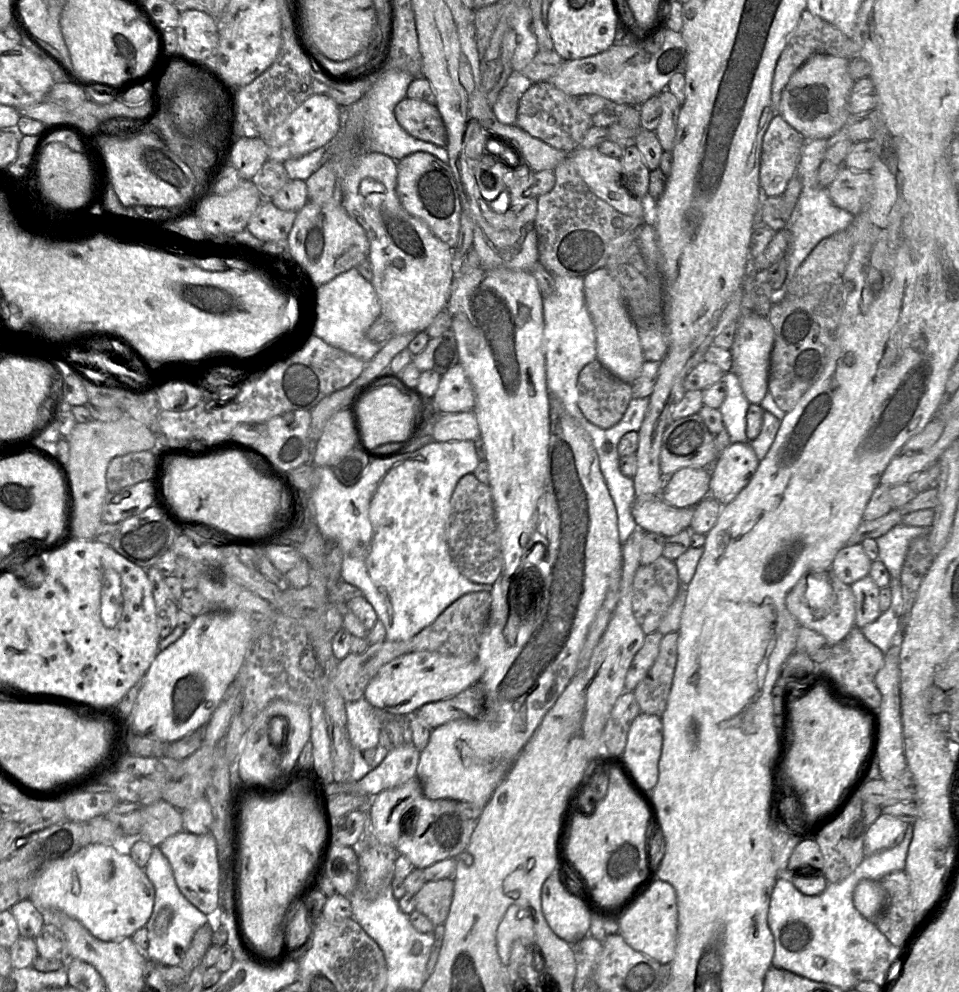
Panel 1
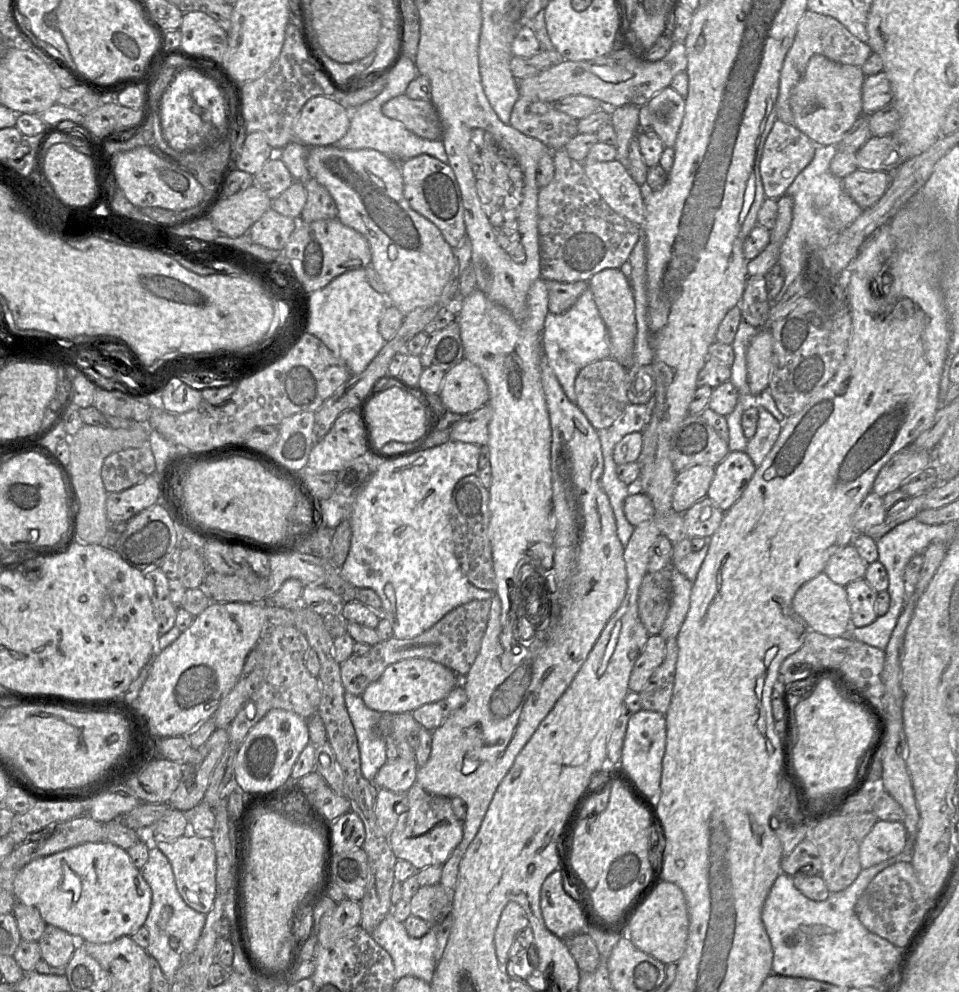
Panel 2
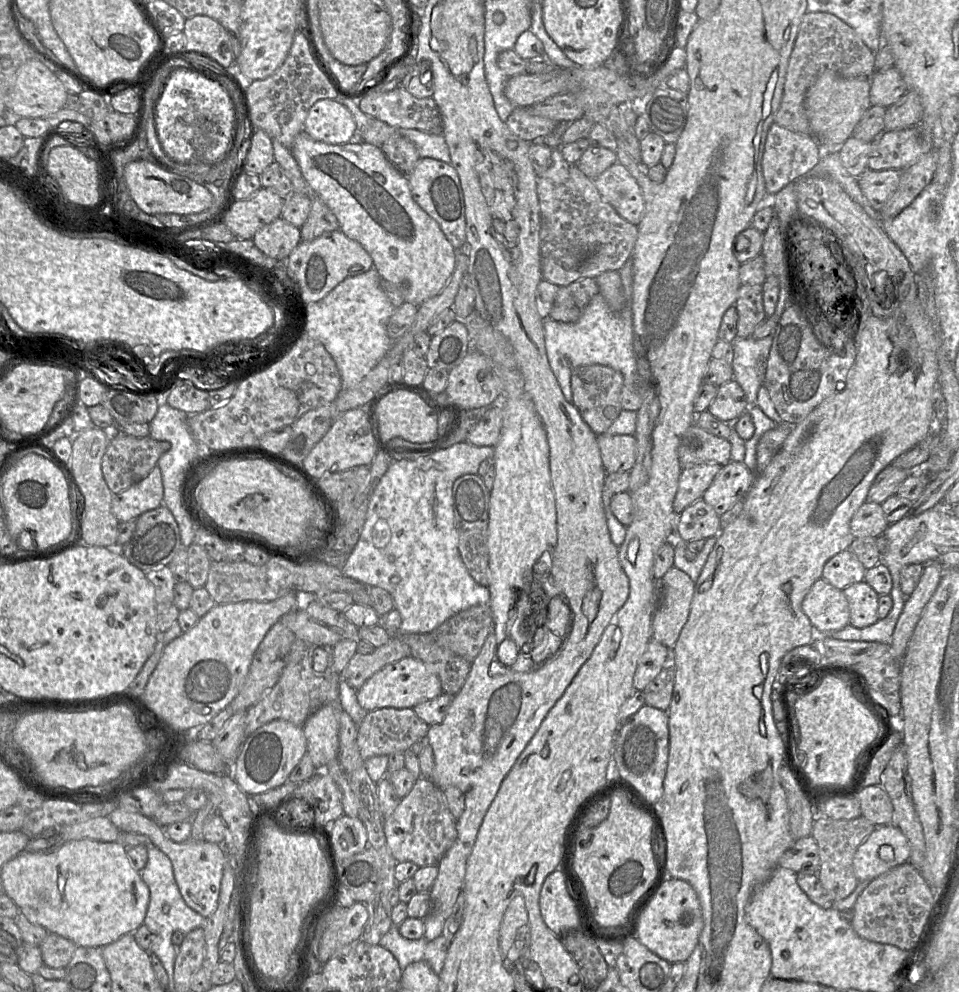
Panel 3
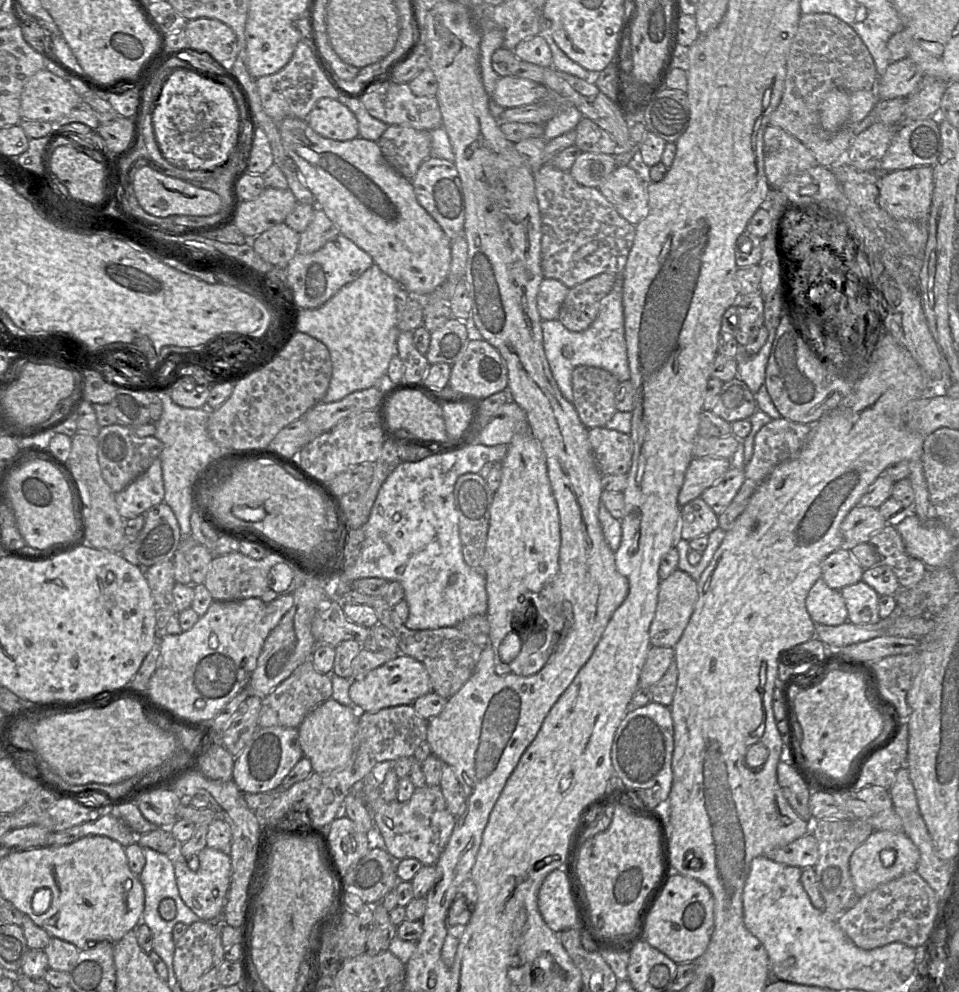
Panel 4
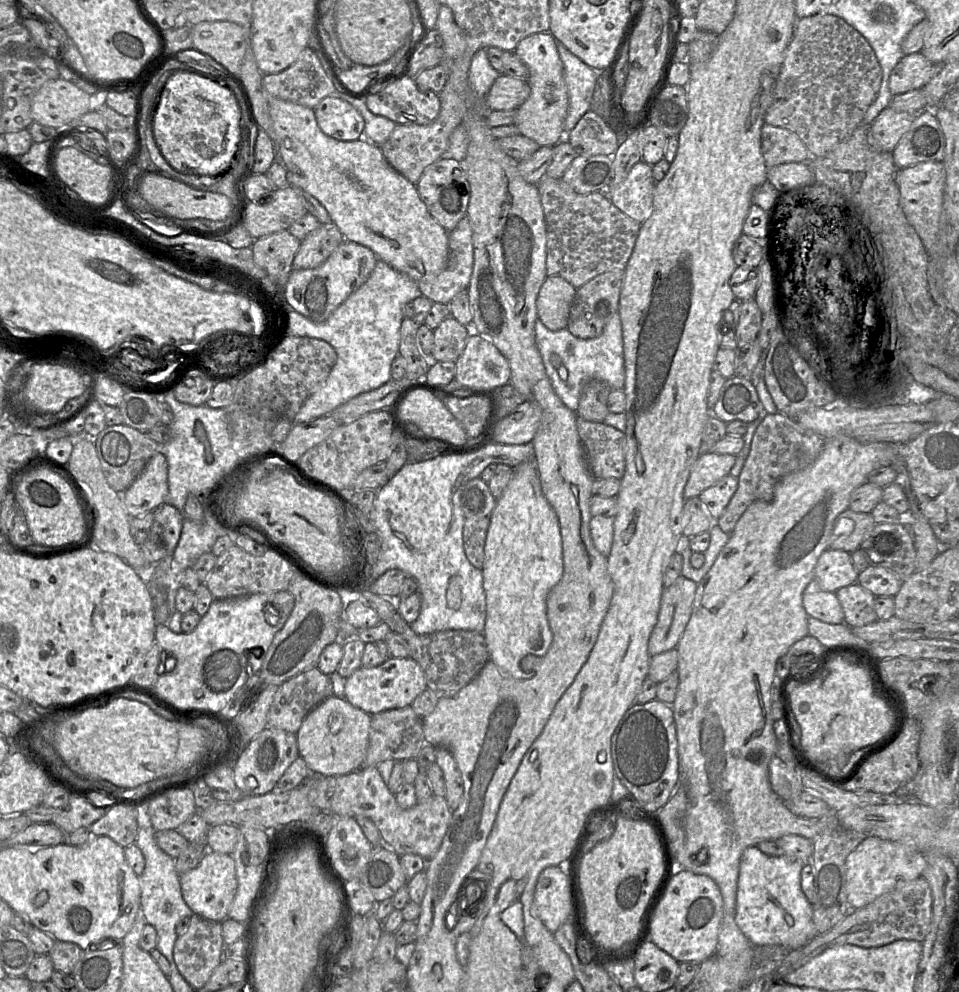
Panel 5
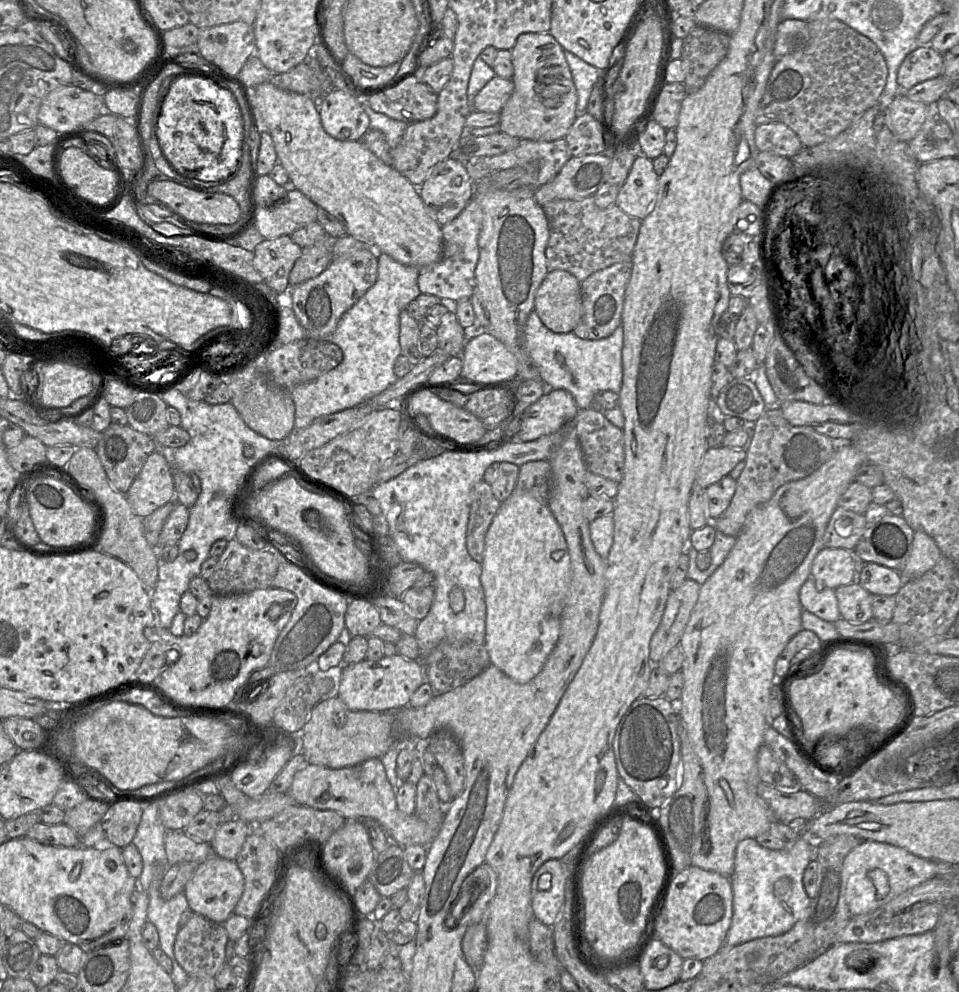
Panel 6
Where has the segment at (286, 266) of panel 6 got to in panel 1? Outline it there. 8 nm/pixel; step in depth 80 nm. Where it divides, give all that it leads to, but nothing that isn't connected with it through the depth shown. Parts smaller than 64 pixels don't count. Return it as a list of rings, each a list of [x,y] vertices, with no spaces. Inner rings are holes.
[[[263,199],[251,216],[247,229],[262,241],[285,241],[295,217],[296,212],[280,210],[270,199]]]

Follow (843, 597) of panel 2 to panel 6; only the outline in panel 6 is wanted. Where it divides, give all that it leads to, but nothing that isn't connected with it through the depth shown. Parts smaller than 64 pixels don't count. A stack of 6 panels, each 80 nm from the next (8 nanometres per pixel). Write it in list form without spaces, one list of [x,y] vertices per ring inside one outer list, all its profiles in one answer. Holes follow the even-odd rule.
[[[811,577],[800,588],[799,601],[803,610],[824,621],[834,623],[841,618],[835,590],[820,587]]]

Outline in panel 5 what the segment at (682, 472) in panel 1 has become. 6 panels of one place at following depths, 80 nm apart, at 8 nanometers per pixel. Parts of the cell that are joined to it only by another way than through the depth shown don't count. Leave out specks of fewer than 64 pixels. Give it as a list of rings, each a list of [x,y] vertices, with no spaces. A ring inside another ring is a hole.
[[[702,451],[690,472],[684,487],[685,500],[698,497],[702,491],[711,487],[730,473],[737,456]]]

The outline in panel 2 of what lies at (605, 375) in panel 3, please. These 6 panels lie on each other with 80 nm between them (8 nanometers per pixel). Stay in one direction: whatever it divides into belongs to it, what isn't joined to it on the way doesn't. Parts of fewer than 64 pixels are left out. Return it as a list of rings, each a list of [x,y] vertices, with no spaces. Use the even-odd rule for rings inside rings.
[[[613,358],[593,362],[578,373],[575,380],[576,404],[597,430],[611,426],[623,415],[630,404],[627,393],[627,376],[628,369]]]

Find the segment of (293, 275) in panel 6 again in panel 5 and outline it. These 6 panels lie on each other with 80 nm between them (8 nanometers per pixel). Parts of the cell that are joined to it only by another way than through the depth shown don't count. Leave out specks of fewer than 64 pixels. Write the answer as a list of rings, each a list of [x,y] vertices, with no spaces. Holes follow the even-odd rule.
[[[320,223],[317,229],[301,240],[292,269],[313,269],[320,266],[342,242],[343,235],[334,223]]]

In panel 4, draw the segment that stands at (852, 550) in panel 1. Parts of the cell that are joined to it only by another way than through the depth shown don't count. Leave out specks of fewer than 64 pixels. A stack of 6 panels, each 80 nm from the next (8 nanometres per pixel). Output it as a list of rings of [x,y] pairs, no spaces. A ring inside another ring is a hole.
[[[839,548],[826,556],[821,563],[821,579],[837,591],[861,581],[864,569],[847,548]]]

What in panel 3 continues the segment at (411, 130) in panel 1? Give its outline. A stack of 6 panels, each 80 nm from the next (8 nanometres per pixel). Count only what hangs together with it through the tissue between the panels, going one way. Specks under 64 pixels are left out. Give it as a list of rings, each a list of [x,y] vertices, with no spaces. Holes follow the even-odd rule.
[[[404,87],[385,93],[370,91],[357,103],[363,113],[389,126],[443,135],[443,122],[434,99],[417,99]]]

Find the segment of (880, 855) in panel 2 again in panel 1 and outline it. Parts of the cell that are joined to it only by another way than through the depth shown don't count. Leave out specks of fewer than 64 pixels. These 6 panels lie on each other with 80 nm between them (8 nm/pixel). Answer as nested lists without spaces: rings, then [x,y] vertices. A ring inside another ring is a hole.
[[[881,814],[872,824],[864,840],[864,857],[898,845],[909,824],[888,814]]]

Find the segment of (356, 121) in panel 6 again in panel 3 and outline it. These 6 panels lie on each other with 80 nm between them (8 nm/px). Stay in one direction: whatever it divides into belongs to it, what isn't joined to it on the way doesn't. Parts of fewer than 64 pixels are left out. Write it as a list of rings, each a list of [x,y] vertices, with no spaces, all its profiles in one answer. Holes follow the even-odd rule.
[[[320,99],[310,108],[304,123],[304,133],[315,141],[330,145],[346,144],[357,136],[357,125],[349,110],[342,104],[342,99]]]

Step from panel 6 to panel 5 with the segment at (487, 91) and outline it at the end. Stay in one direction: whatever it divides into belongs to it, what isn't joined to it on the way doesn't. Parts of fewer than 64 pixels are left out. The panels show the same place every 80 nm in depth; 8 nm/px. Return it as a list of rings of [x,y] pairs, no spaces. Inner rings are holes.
[[[499,75],[492,84],[486,103],[492,110],[516,110],[529,97],[527,80]]]

